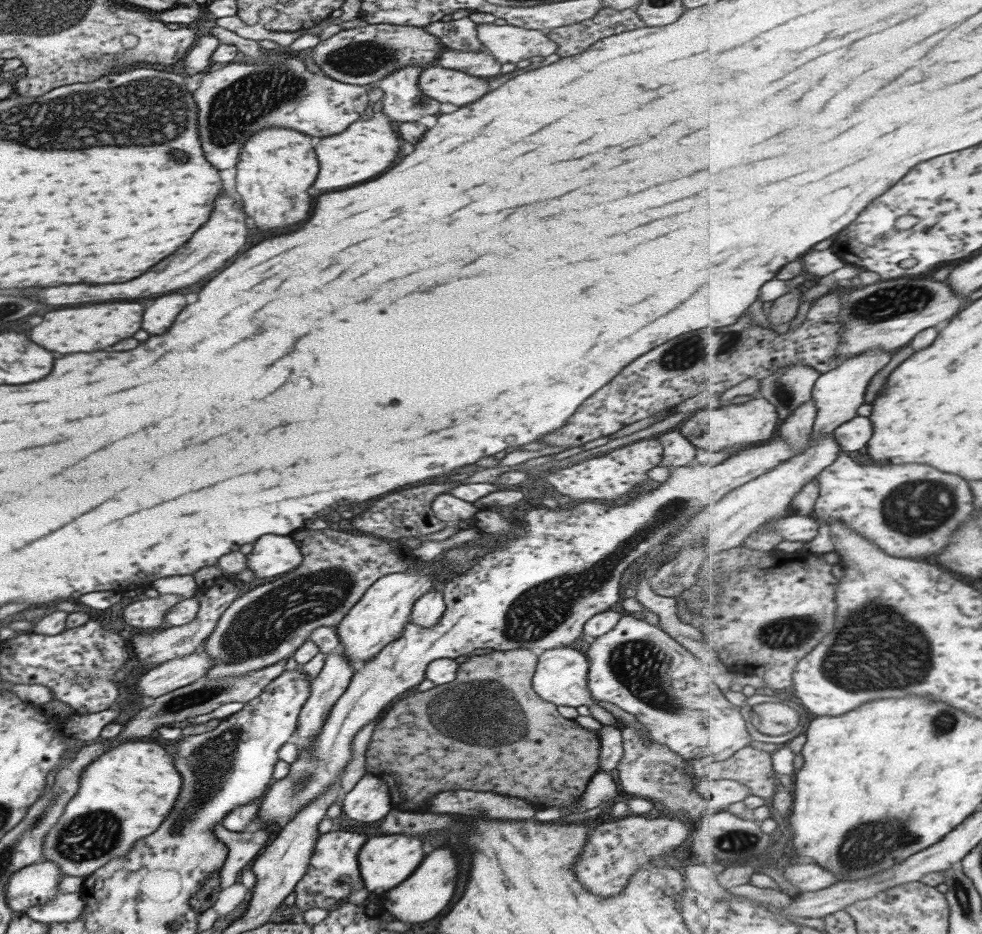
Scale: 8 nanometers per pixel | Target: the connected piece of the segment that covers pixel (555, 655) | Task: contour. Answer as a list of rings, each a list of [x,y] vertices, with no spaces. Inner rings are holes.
[[[559,647],[542,652],[537,652],[536,667],[532,676],[532,689],[534,693],[545,702],[555,706],[588,706],[590,715],[602,725],[616,727],[618,721],[602,707],[590,695],[586,687],[586,674],[588,671],[588,660],[580,652],[573,648]]]

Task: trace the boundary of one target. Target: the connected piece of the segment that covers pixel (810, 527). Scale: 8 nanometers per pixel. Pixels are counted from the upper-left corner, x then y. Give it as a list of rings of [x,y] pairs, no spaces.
[[[790,514],[780,521],[771,524],[770,528],[764,530],[774,531],[781,535],[784,540],[791,542],[809,542],[819,534],[821,522],[814,515],[799,516]]]

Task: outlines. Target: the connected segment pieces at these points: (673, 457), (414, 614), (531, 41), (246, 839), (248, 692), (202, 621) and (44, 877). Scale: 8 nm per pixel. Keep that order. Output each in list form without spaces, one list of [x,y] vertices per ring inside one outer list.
[[[667,430],[656,438],[662,446],[659,465],[667,469],[686,466],[693,460],[696,448],[677,430]]]
[[[437,586],[423,593],[414,602],[408,620],[423,628],[436,625],[444,612],[442,590]]]
[[[506,22],[478,24],[476,35],[485,51],[500,64],[516,63],[531,56],[549,56],[557,48],[544,31],[522,29]]]
[[[221,824],[213,826],[215,839],[227,847],[227,855],[219,870],[219,891],[239,882],[242,870],[251,864],[252,860],[273,839],[274,831],[265,827],[251,828],[246,832],[229,832]]]
[[[288,658],[277,661],[275,664],[264,666],[259,670],[252,670],[247,674],[237,676],[225,676],[223,678],[206,679],[205,676],[193,681],[190,685],[176,688],[167,694],[155,697],[144,707],[140,709],[134,716],[126,717],[126,725],[122,725],[122,731],[113,737],[113,742],[125,742],[125,740],[133,740],[134,738],[143,738],[149,736],[153,730],[159,726],[170,725],[172,722],[183,722],[192,716],[201,716],[215,710],[221,704],[227,702],[249,702],[255,698],[262,690],[277,678],[280,672],[284,671],[284,665]]]
[[[221,574],[215,578],[211,586],[199,587],[195,591],[193,597],[199,604],[199,610],[197,610],[195,616],[188,623],[159,630],[143,629],[143,632],[133,634],[130,638],[129,645],[131,645],[130,648],[132,648],[135,658],[139,660],[141,668],[143,668],[143,670],[149,670],[149,668],[155,668],[174,658],[181,658],[182,656],[193,654],[195,649],[211,634],[220,614],[237,598],[239,590],[241,590],[241,588],[239,588],[236,580]]]
[[[41,860],[19,868],[5,883],[5,902],[11,910],[25,913],[30,906],[54,898],[59,893],[57,883],[61,877],[61,870],[51,861]]]

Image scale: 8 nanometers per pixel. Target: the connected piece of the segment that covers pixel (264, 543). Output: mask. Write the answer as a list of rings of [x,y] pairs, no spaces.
[[[265,534],[245,556],[247,569],[252,570],[254,579],[273,578],[293,570],[302,561],[297,545],[289,536]]]

